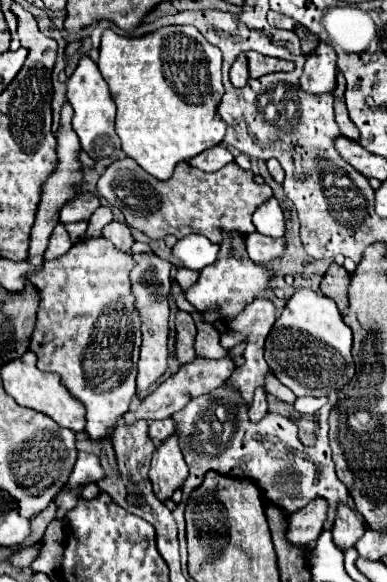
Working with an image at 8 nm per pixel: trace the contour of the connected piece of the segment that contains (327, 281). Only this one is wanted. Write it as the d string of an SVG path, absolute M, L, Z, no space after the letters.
M331 264L321 280L321 292L327 298L333 298L343 314L347 312L347 286L349 286L349 272L339 264Z

